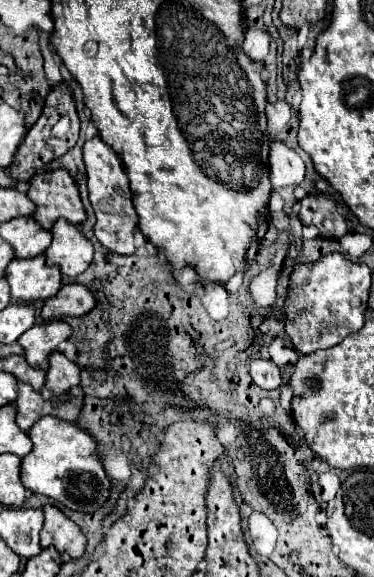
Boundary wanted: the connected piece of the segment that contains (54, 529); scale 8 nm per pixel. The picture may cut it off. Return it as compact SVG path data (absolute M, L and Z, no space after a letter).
M43 506L45 512L45 526L41 530L41 548L55 546L61 554L69 558L81 558L85 554L87 538L83 536L81 528L69 520L59 508Z

